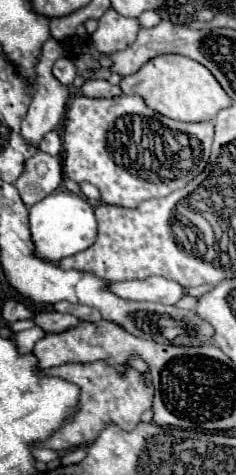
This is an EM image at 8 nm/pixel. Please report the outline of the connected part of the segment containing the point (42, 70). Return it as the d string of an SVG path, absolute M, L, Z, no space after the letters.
M50 38L50 40L44 42L44 46L42 46L42 50L40 50L40 56L38 56L38 62L36 62L36 66L34 66L34 70L36 70L36 80L34 80L36 86L34 86L34 90L32 90L32 104L30 104L30 108L28 108L28 114L26 114L26 118L22 120L22 136L24 136L26 142L30 142L32 146L38 146L40 140L44 138L44 134L48 134L50 130L54 130L54 128L60 124L60 120L62 120L62 116L64 116L64 110L66 110L66 102L68 102L70 96L72 96L70 88L64 86L62 82L58 82L56 76L52 74L54 62L56 62L58 58L64 58L64 56L68 56L68 52L66 52L66 48L62 46L62 42L58 42L56 38Z

